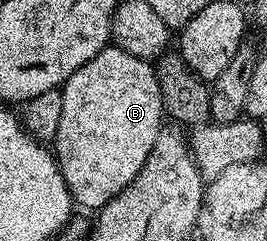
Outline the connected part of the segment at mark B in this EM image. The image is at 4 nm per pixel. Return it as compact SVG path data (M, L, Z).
M110 44L91 56L79 72L71 72L60 91L63 109L59 112L59 128L57 135L51 139L51 149L74 203L96 212L116 194L123 192L123 188L139 176L143 164L147 164L155 136L159 136L163 129L161 118L165 114L165 105L161 99L161 85L156 69L146 59L131 56L131 52L123 52L116 44Z

